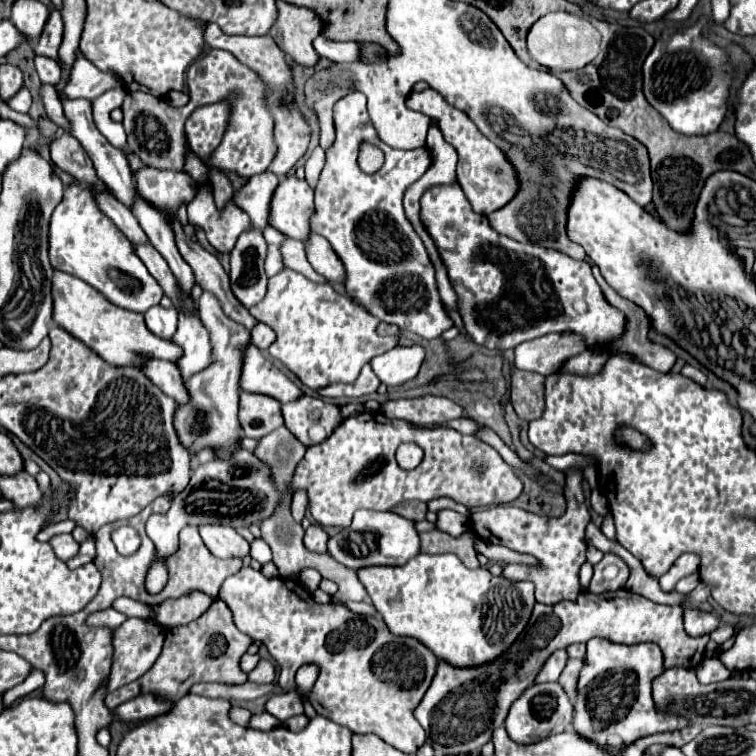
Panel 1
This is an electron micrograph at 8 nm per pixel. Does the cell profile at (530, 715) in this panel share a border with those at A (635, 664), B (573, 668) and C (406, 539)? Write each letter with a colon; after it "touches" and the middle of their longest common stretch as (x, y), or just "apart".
A: touches (573, 714)
B: touches (565, 691)
C: apart

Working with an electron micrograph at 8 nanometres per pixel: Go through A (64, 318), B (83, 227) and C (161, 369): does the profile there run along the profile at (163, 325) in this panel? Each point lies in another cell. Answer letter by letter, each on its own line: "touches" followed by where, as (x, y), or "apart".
A: touches (153, 332)
B: touches (151, 306)
C: apart

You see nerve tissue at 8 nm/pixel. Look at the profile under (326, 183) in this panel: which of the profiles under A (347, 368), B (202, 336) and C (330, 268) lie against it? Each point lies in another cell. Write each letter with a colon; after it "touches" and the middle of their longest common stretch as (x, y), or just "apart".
A: touches (364, 307)
B: apart
C: touches (335, 251)

